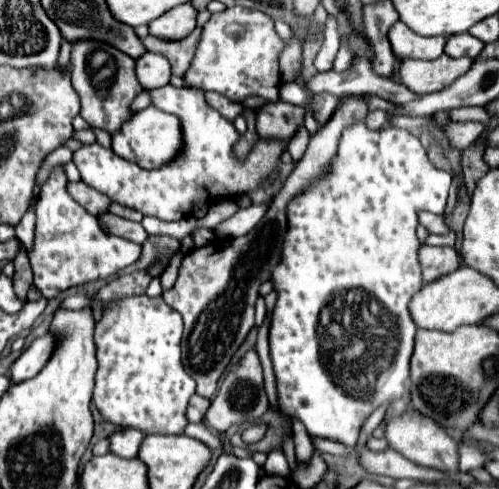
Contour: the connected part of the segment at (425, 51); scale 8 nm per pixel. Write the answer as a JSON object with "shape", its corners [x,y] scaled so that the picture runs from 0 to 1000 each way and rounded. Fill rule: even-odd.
{"shape":[[[792,45],[780,61],[780,86],[792,115],[808,119],[836,119],[836,123],[872,123],[888,110],[892,74],[840,74],[808,45]]]}

